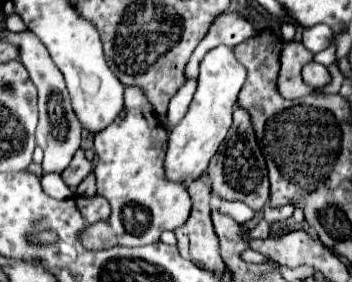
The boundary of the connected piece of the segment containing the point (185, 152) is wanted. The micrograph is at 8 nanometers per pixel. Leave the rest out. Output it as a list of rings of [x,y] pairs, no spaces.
[[[216,46],[212,48],[204,60],[200,62],[200,76],[198,88],[194,98],[184,114],[184,118],[170,130],[168,152],[166,152],[166,176],[174,182],[194,180],[206,172],[210,158],[216,154],[218,146],[222,144],[230,124],[232,124],[232,108],[238,100],[238,92],[246,80],[246,70],[234,58],[230,46]]]

